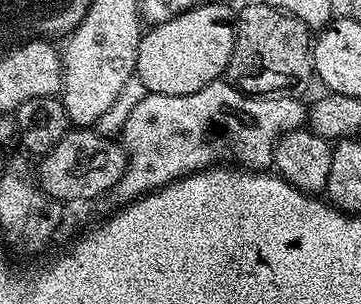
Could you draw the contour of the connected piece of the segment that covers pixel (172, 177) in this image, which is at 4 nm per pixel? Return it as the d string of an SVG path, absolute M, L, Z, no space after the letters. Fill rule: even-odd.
M227 80L212 81L196 93L190 95L162 95L148 93L130 111L130 119L126 119L122 134L123 144L128 151L128 166L118 179L114 195L120 203L135 201L146 193L153 193L163 185L169 185L179 177L189 177L191 173L199 173L209 167L239 167L245 171L264 171L271 166L276 141L282 139L295 129L305 128L308 120L309 106L303 105L301 98L286 93L257 95L243 93Z

